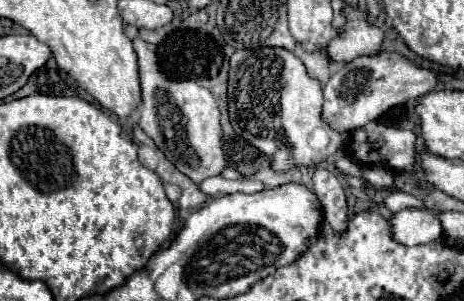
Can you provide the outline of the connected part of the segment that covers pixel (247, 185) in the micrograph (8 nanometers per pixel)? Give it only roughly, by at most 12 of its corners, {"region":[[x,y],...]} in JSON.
{"region":[[205,178],[199,188],[205,194],[259,192],[265,186],[255,180]]}

